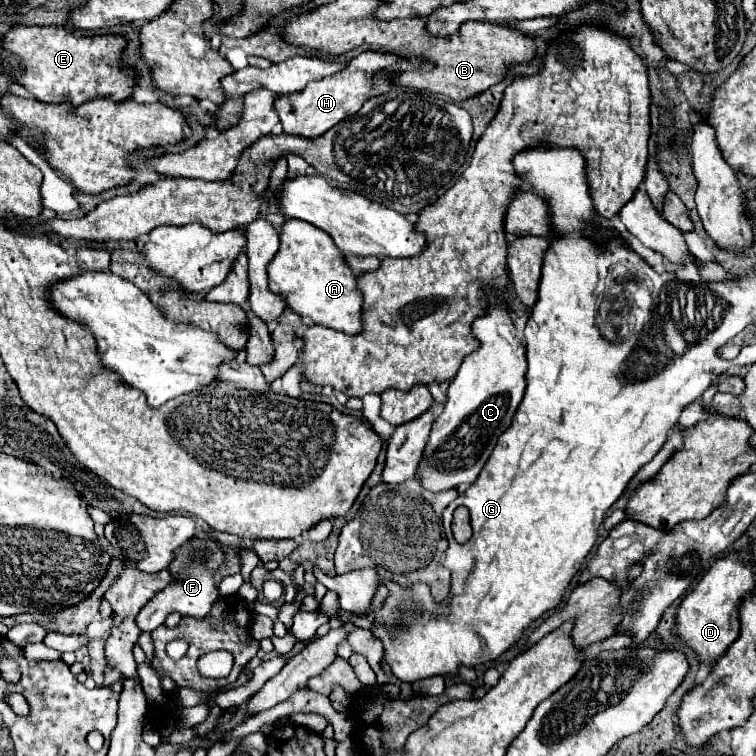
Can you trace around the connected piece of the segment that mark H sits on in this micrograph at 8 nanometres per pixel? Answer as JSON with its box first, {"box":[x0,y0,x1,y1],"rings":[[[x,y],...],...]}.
{"box":[275,51,399,139],"rings":[[[363,51],[355,59],[351,59],[345,67],[345,71],[339,71],[337,75],[329,75],[321,81],[313,81],[305,87],[305,91],[299,91],[297,95],[277,95],[275,99],[275,111],[279,113],[283,131],[289,135],[299,135],[305,139],[317,139],[317,135],[323,135],[333,125],[337,125],[341,119],[355,115],[361,105],[369,99],[371,91],[371,75],[375,71],[391,67],[399,57],[391,53],[375,53],[375,51]]]}

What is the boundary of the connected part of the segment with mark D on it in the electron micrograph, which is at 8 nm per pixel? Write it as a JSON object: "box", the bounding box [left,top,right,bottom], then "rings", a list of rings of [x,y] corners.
{"box":[677,553,755,661],"rings":[[[737,553],[715,561],[709,571],[703,575],[703,579],[697,583],[697,587],[681,601],[677,609],[677,637],[695,651],[697,661],[719,661],[721,655],[727,651],[727,647],[737,639],[739,635],[739,615],[737,615],[737,603],[751,593],[755,587],[753,581],[753,569],[745,567],[743,561],[737,557]]]}

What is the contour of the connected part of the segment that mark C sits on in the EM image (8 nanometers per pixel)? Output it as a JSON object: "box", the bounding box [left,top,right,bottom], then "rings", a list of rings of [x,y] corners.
{"box":[419,285,527,491],"rings":[[[483,285],[481,293],[485,297],[485,313],[471,325],[479,349],[463,359],[457,375],[449,383],[445,409],[433,423],[423,461],[419,463],[419,481],[429,491],[473,483],[487,463],[499,435],[511,425],[525,395],[527,359],[523,343],[517,339],[511,311],[505,301],[501,301],[499,289]]]}

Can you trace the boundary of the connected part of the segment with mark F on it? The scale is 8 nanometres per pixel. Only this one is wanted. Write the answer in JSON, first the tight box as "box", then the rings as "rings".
{"box":[137,529,225,633],"rings":[[[213,529],[199,531],[191,541],[187,541],[181,549],[175,551],[173,561],[167,567],[171,571],[171,583],[169,587],[157,591],[157,595],[137,615],[139,629],[151,633],[157,627],[161,627],[171,613],[179,613],[181,617],[205,619],[213,603],[219,599],[219,587],[215,581],[215,573],[223,563],[225,563],[225,551],[217,539],[217,531]]]}

